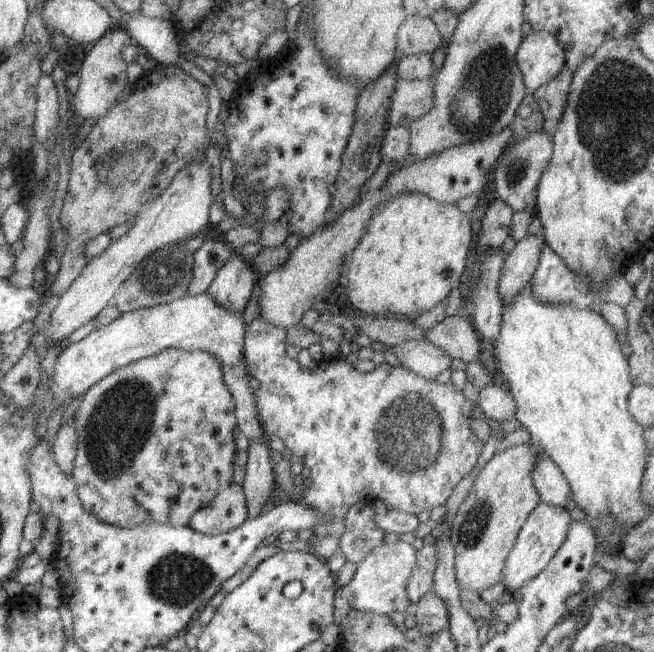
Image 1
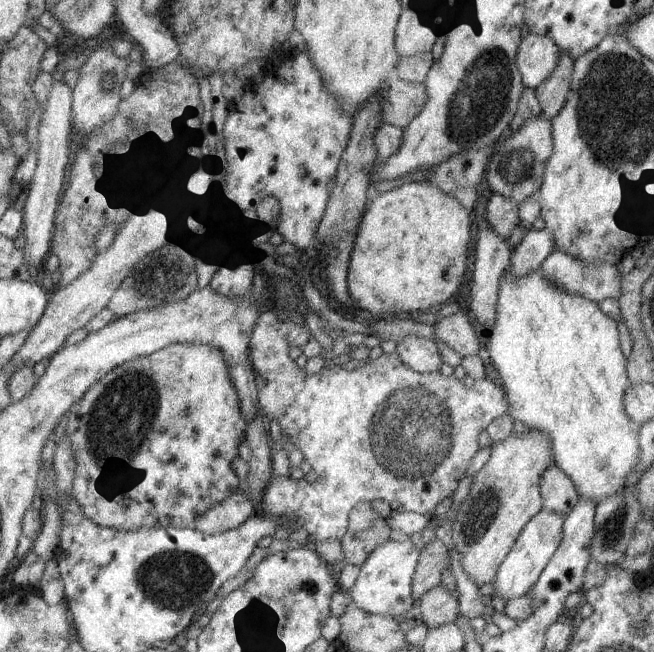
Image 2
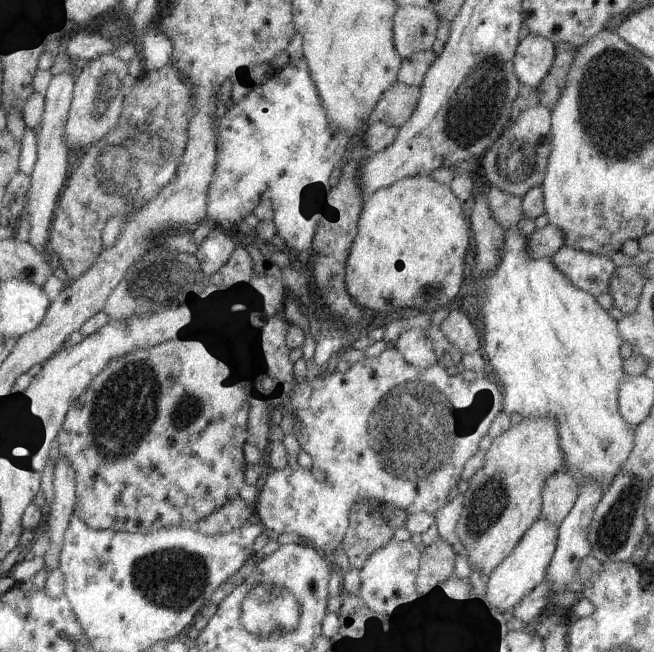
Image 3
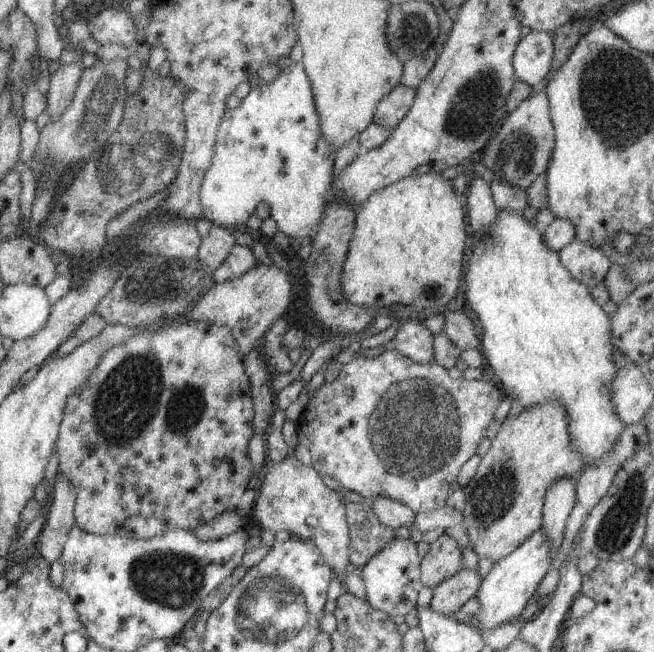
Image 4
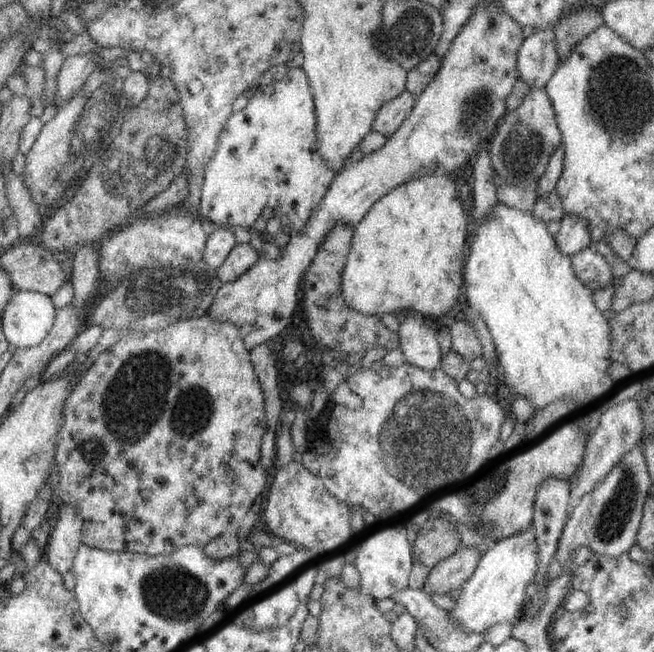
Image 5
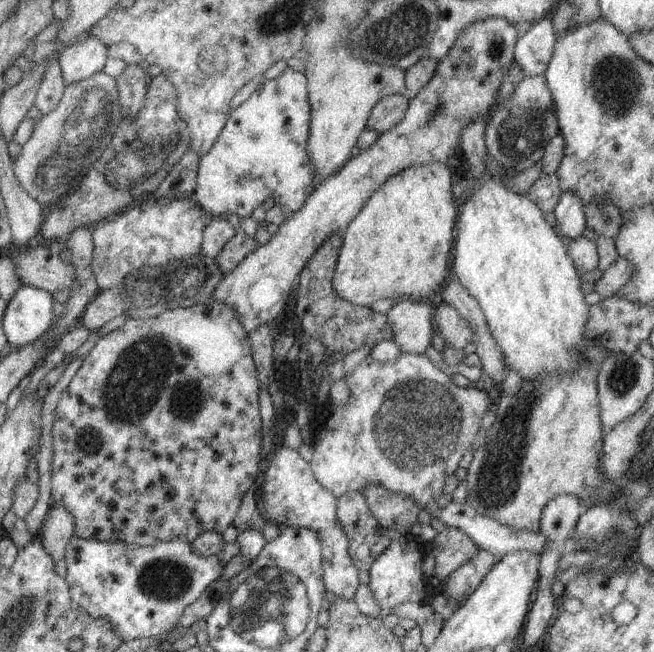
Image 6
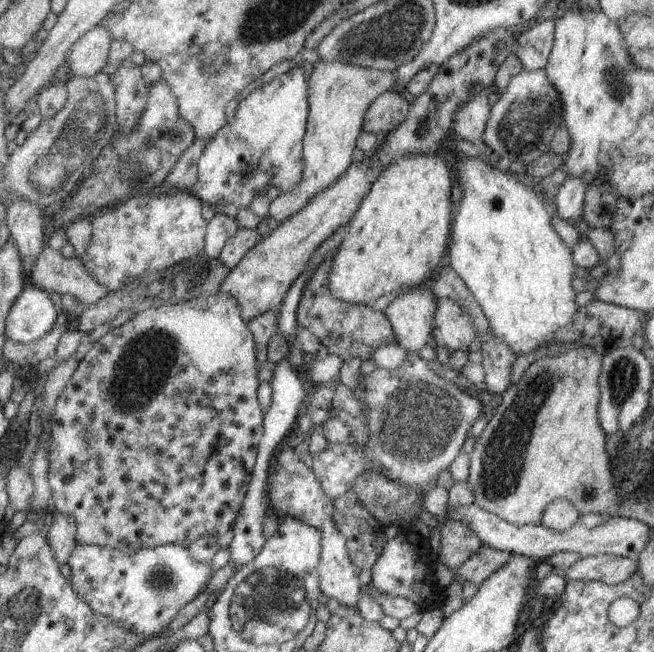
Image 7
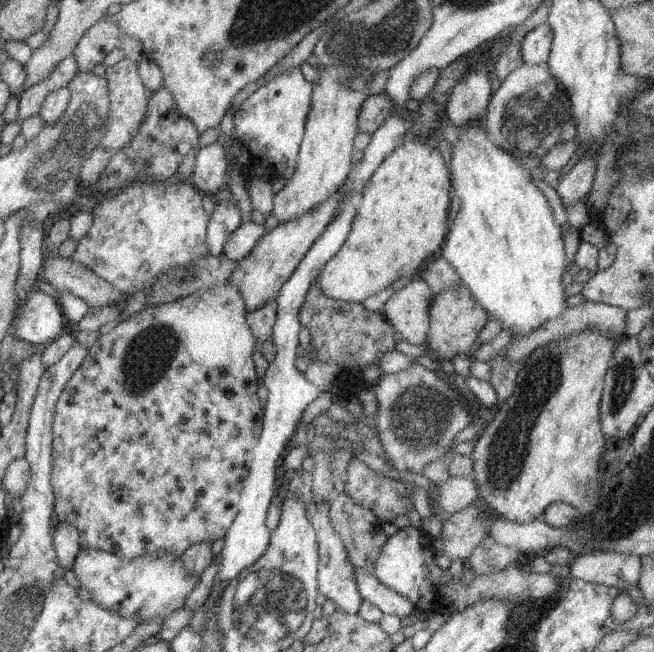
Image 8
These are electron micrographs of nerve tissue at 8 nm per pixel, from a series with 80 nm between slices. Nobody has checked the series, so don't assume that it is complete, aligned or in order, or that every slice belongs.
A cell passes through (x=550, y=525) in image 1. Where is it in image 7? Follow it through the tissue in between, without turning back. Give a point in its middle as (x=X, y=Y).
(x=489, y=623)

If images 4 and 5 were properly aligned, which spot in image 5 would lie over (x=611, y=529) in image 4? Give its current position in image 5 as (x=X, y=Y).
(x=606, y=522)

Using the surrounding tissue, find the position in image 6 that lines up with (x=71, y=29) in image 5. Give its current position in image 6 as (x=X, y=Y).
(x=70, y=27)

